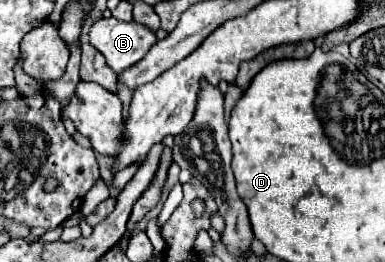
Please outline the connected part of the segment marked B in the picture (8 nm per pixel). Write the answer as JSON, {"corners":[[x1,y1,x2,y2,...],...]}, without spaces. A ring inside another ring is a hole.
{"corners":[[102,17,90,29,90,43,106,57,106,63,116,73,138,63,156,41,154,31,136,21,124,23,114,17]]}

